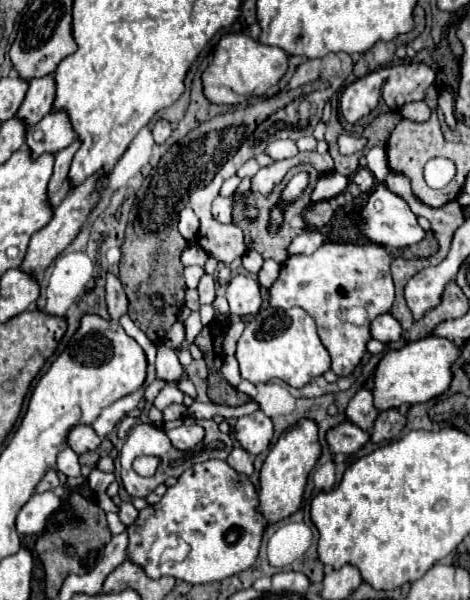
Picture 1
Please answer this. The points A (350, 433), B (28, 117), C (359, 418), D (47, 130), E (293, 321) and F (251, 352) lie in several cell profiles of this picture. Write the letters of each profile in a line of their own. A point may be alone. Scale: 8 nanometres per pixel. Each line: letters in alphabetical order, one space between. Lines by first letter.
A
B
C
D
E F

